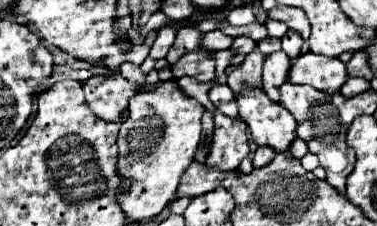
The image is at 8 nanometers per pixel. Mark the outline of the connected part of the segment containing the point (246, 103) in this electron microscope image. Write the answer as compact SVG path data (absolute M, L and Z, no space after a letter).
M245 89L237 95L239 117L251 131L251 141L259 147L271 147L275 153L289 151L295 141L297 121L279 103L265 97L263 89Z

